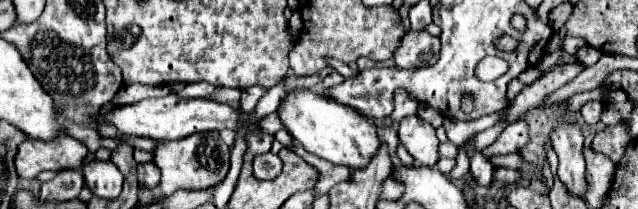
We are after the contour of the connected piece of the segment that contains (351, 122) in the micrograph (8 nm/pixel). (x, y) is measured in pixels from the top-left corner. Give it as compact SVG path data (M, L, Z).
M290 91L280 107L280 119L284 121L284 127L294 137L294 141L298 141L308 153L326 159L334 165L362 169L372 161L372 157L382 145L378 137L378 127L372 121L368 121L364 115L358 115L350 107L334 103L322 91Z

